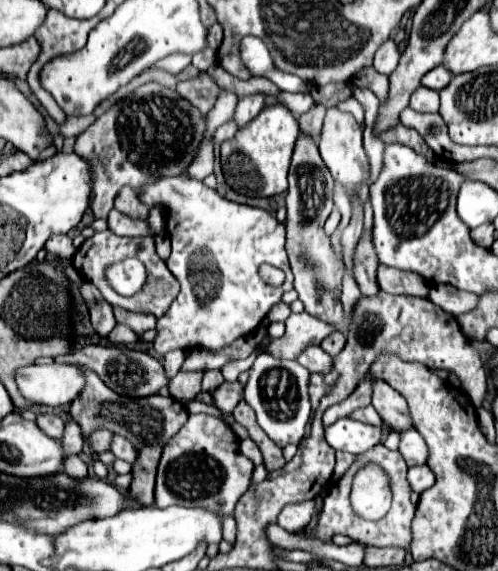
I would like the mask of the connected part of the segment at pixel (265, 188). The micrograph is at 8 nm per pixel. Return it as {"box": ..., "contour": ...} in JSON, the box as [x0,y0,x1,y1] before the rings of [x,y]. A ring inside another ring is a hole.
{"box":[221,105,299,197],"contour":[[[283,105],[265,107],[247,127],[241,127],[233,139],[221,143],[221,167],[227,185],[245,197],[273,197],[288,189],[288,172],[293,147],[299,135],[299,123]]]}

